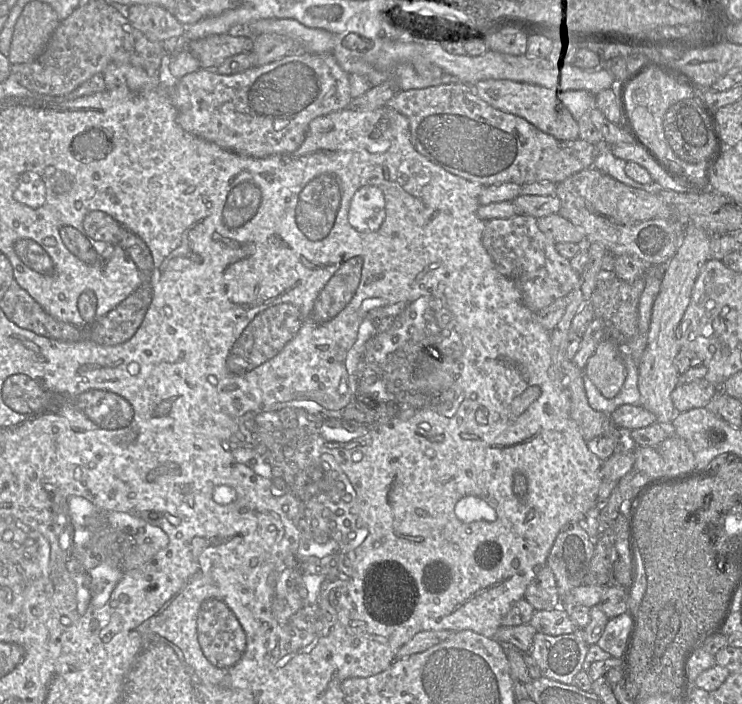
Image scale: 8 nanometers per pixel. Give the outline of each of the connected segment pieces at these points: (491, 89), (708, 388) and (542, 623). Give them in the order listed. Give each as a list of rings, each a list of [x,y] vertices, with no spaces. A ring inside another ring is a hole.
[[[489,79],[472,86],[475,93],[496,109],[522,117],[540,131],[559,140],[579,139],[579,124],[566,103],[552,89],[509,79]]]
[[[703,378],[687,384],[678,384],[671,394],[671,400],[676,412],[682,413],[707,407],[716,393],[717,386]]]
[[[561,605],[552,609],[534,611],[529,622],[537,632],[558,636],[578,630],[571,620],[569,610]]]

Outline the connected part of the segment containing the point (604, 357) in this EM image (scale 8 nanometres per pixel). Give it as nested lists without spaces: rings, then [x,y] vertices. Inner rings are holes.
[[[605,337],[588,360],[584,375],[605,398],[615,397],[626,380],[624,350],[615,341]]]

